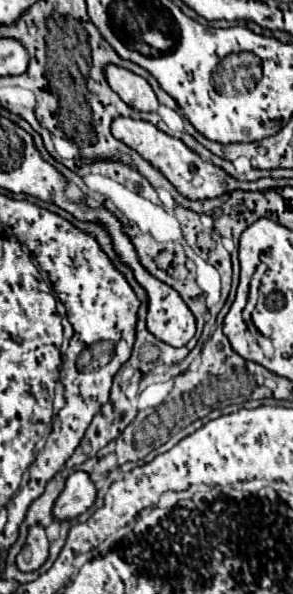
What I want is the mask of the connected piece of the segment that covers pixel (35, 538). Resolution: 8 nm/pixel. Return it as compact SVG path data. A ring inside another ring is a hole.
M30 527L26 545L16 557L16 567L20 571L36 571L48 559L48 539L44 527Z

